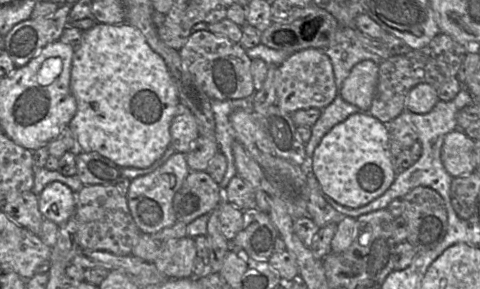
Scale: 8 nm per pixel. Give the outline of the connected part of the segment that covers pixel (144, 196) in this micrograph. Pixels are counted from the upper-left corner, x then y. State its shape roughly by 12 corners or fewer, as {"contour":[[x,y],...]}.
{"contour":[[176,151],[131,180],[128,206],[142,233],[178,221],[173,199],[190,171]]}

